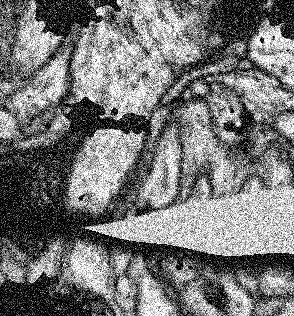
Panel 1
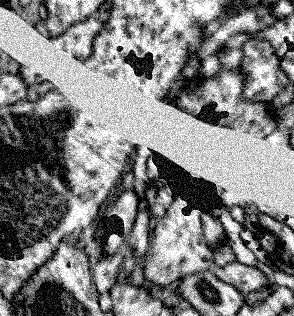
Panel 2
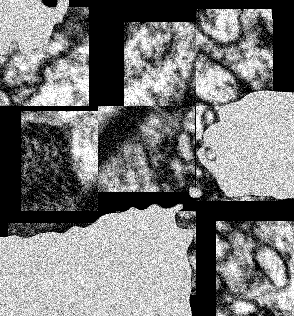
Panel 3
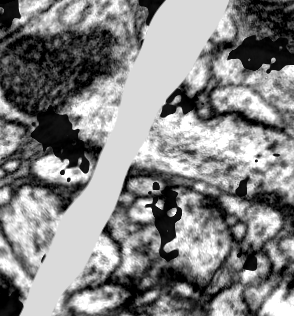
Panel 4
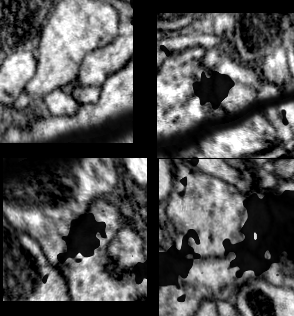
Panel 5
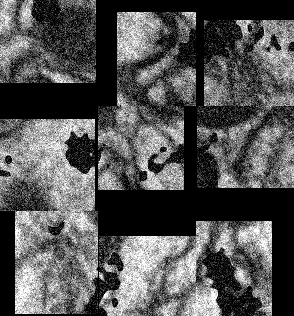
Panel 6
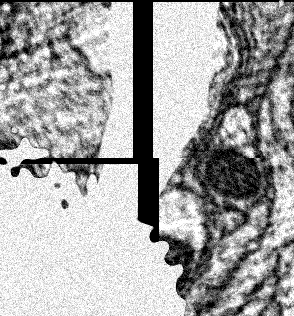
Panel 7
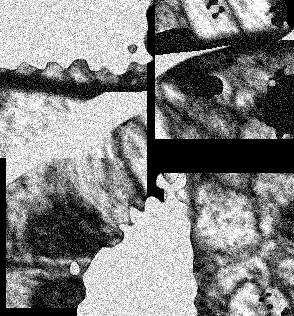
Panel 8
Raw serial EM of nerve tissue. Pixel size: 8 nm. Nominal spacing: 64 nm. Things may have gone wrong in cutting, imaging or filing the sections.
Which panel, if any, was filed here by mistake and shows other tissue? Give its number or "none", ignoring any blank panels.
7

